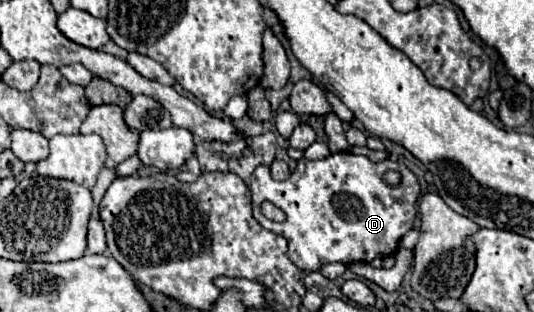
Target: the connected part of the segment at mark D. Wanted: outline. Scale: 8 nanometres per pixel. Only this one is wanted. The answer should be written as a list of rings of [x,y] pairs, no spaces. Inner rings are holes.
[[[346,150],[346,152],[330,154],[328,158],[322,158],[322,160],[306,160],[306,158],[300,158],[300,160],[296,162],[296,170],[294,170],[294,172],[290,174],[290,178],[284,180],[284,182],[274,180],[274,178],[270,176],[270,170],[268,170],[266,166],[258,166],[258,168],[254,170],[254,174],[252,174],[250,190],[252,190],[254,218],[256,218],[266,230],[284,236],[284,238],[288,240],[288,256],[290,256],[290,260],[292,260],[300,270],[308,270],[308,272],[312,272],[312,270],[320,270],[324,264],[330,264],[330,262],[340,262],[340,264],[346,264],[346,266],[350,266],[350,264],[354,264],[354,262],[366,262],[366,264],[368,264],[368,262],[372,262],[372,260],[378,258],[378,256],[384,258],[384,256],[394,254],[396,248],[398,248],[398,240],[400,240],[408,230],[414,228],[414,220],[416,220],[416,200],[420,198],[420,182],[418,182],[418,178],[414,176],[414,172],[408,170],[404,164],[398,164],[398,162],[392,162],[392,160],[386,160],[386,162],[372,162],[372,160],[368,160],[366,156],[356,156],[356,154],[348,152],[348,150]],[[390,168],[392,168],[392,170],[398,170],[398,172],[402,174],[402,182],[400,182],[396,188],[390,188],[390,186],[382,180],[382,174],[384,174],[386,170],[390,170]],[[264,200],[268,200],[268,202],[272,202],[274,206],[278,206],[278,208],[286,214],[286,222],[278,224],[278,222],[268,220],[268,218],[262,214],[262,210],[260,210],[260,206],[262,206]]]

